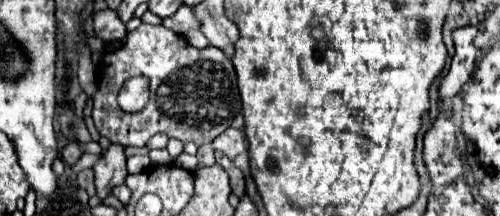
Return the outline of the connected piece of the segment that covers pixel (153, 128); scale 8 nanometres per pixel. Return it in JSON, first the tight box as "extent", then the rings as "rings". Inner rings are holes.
{"extent":[93,24,241,148],"rings":[[[141,24],[131,34],[127,34],[125,44],[115,50],[107,52],[99,64],[99,90],[93,96],[93,122],[101,136],[109,138],[113,144],[121,146],[137,146],[143,148],[147,140],[159,132],[167,134],[169,138],[177,138],[181,142],[195,142],[197,146],[211,144],[221,132],[225,132],[233,118],[241,112],[241,96],[237,88],[237,76],[231,60],[219,48],[193,48],[183,36],[167,30],[163,24],[151,26]],[[131,76],[149,76],[151,78],[151,98],[143,112],[127,114],[117,104],[117,92],[121,90],[123,82]]]}

